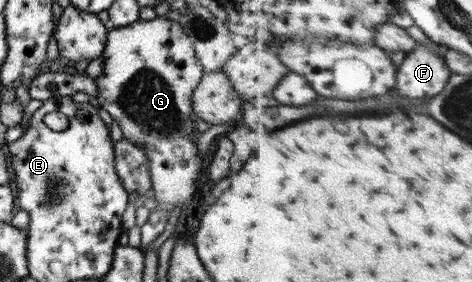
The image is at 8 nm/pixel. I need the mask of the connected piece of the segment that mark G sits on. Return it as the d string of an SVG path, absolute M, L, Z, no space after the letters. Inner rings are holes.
M156 16L154 19L149 20L137 20L127 26L108 27L105 44L100 56L104 58L103 68L101 73L94 78L97 92L96 96L91 100L94 106L103 108L103 110L111 116L112 120L117 123L117 126L121 129L122 138L128 140L131 144L138 144L138 146L142 148L142 151L145 153L148 160L147 164L151 183L150 192L157 205L149 211L147 220L145 220L145 223L140 226L140 246L144 247L150 242L153 242L153 240L165 230L165 226L167 226L167 222L169 222L169 214L175 210L176 206L187 204L187 202L193 198L193 192L195 192L195 188L197 188L197 176L199 176L200 173L202 158L197 155L197 146L195 145L195 139L197 136L194 133L194 122L191 118L193 112L190 100L193 89L197 86L203 73L202 66L194 55L193 45L190 38L187 38L187 35L183 32L180 24L177 21L167 19L166 16Z

